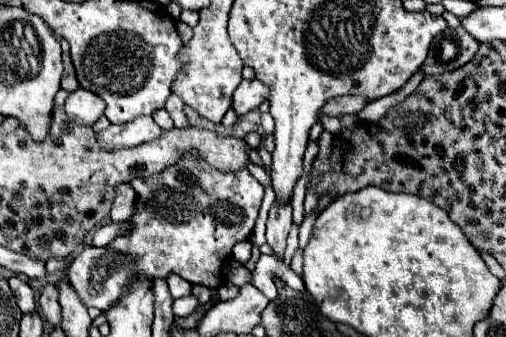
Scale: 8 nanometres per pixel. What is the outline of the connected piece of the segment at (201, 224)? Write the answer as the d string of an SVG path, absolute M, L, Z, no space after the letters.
M188 149L182 155L184 157L180 157L174 165L148 179L130 181L132 189L136 191L136 211L128 219L130 231L126 235L116 237L106 247L86 247L74 257L72 265L68 267L68 279L86 307L108 311L120 301L124 289L132 281L154 283L156 279L166 279L170 273L180 275L192 285L204 285L210 289L220 287L224 279L224 267L232 257L232 247L238 241L246 241L254 229L264 197L264 187L250 175L248 169L220 171L208 165L194 149Z

